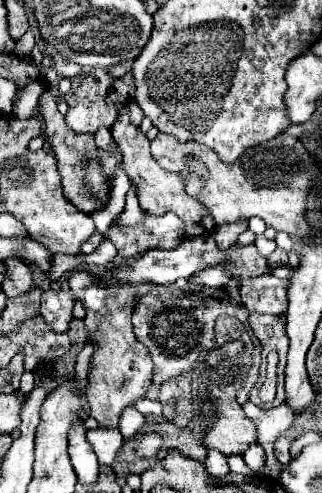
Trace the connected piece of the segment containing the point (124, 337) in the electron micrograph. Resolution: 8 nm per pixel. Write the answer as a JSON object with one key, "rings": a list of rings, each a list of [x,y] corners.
{"rings":[[[73,271],[69,275],[69,287],[75,293],[75,299],[87,309],[87,341],[95,345],[87,373],[87,405],[101,427],[117,427],[121,411],[127,405],[133,405],[135,399],[145,397],[145,391],[151,387],[153,363],[147,349],[137,341],[131,325],[131,313],[139,299],[137,291],[133,287],[103,289],[105,285],[110,283],[89,271]]]}

